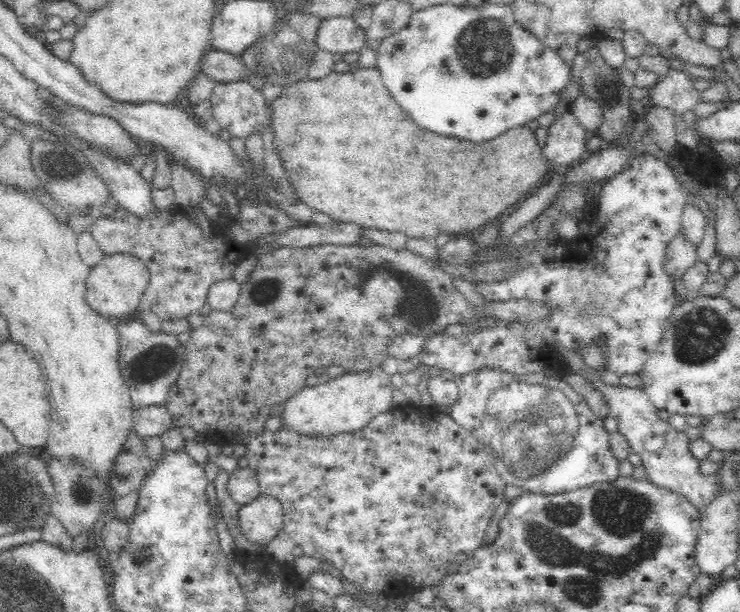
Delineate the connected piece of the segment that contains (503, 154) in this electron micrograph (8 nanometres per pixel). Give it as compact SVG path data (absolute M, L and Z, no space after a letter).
M361 67L354 72L341 73L332 71L317 80L306 78L290 82L284 95L274 102L274 112L276 142L286 140L286 136L298 128L304 130L298 142L282 154L299 202L328 214L337 222L403 232L408 239L435 238L439 234L452 238L465 232L479 232L482 226L494 222L506 210L522 202L526 194L545 182L553 171L528 125L515 126L492 142L482 144L420 130L388 96L377 68Z

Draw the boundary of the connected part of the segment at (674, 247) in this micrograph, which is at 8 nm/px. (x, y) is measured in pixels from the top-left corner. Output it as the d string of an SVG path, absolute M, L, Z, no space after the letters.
M682 232L678 233L666 248L663 269L670 275L671 281L681 280L688 268L696 264L696 248Z

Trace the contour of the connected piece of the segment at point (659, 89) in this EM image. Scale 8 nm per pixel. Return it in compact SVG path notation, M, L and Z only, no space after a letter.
M672 70L668 76L650 88L650 98L656 107L669 108L673 114L683 116L700 103L701 92L692 87L690 75L683 70Z

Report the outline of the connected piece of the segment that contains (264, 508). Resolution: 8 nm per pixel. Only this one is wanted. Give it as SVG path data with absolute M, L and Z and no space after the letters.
M261 495L239 508L238 525L246 541L265 548L283 530L283 507L279 500Z

